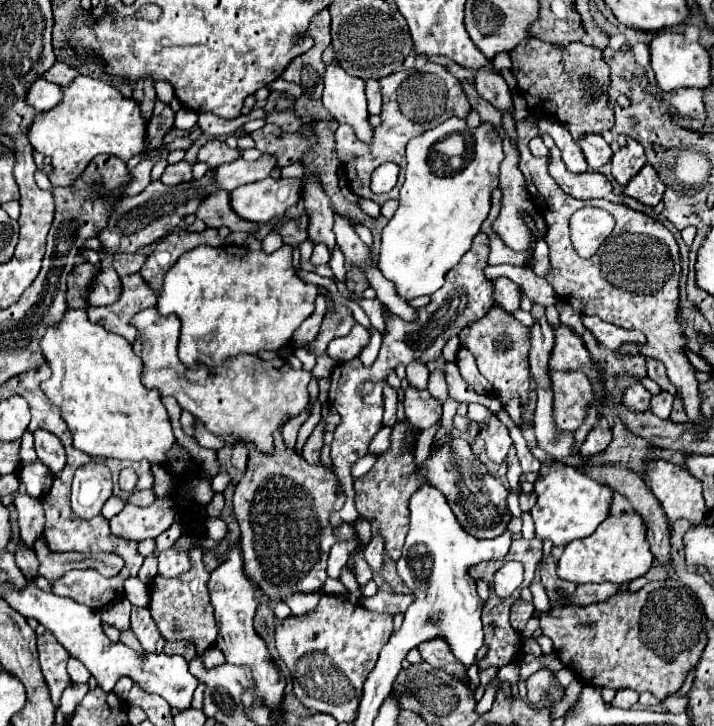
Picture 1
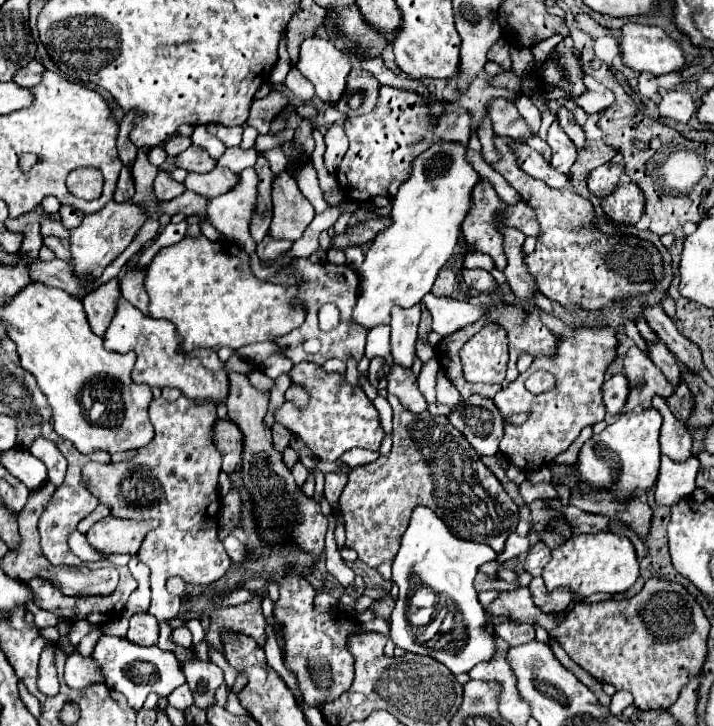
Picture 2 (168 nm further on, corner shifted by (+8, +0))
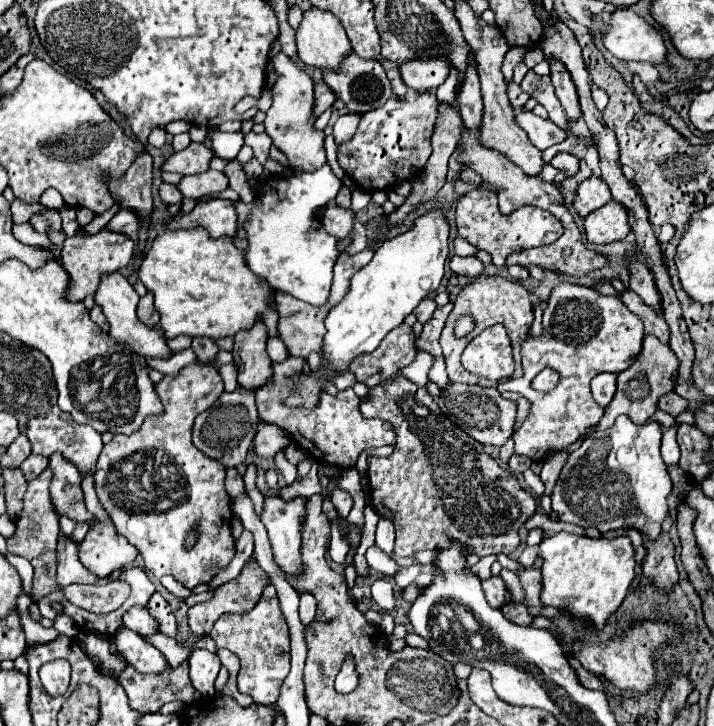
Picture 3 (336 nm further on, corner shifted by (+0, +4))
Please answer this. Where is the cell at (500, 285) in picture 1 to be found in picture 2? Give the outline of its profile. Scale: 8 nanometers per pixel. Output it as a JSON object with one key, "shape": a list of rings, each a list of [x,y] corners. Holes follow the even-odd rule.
{"shape":[[[463,268],[463,270],[461,270],[461,276],[463,276],[463,282],[465,282],[471,290],[479,290],[479,292],[483,292],[483,294],[491,294],[491,292],[497,290],[495,278],[493,278],[489,272],[485,272],[485,270],[479,270],[479,268],[467,270],[467,268]]]}

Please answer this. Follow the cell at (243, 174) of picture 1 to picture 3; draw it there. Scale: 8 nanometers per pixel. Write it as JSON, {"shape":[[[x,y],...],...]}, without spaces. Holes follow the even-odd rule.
{"shape":[[[205,170],[197,176],[183,176],[181,182],[177,184],[177,190],[185,196],[185,198],[203,198],[203,196],[211,196],[217,192],[223,192],[229,186],[229,180],[223,172],[217,170]]]}

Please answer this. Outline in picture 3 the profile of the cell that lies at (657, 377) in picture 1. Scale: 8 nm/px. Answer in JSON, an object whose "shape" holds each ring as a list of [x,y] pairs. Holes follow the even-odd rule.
{"shape":[[[645,336],[641,356],[637,356],[637,360],[625,372],[621,372],[617,376],[617,392],[615,392],[613,400],[609,402],[609,406],[605,408],[605,416],[601,418],[601,422],[597,426],[593,426],[593,432],[611,428],[615,424],[617,416],[621,416],[621,414],[629,416],[635,424],[643,424],[657,410],[659,396],[673,390],[671,374],[677,370],[679,370],[679,360],[677,360],[675,352],[671,350],[671,346],[661,344],[655,336]]]}

